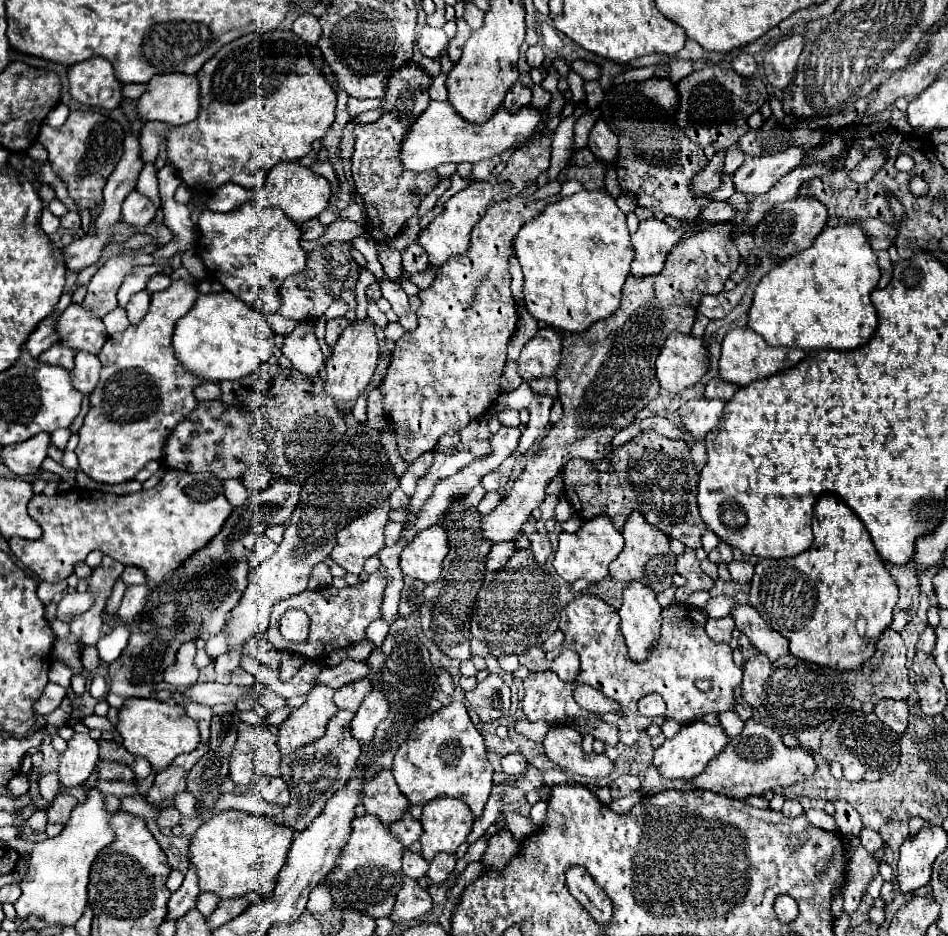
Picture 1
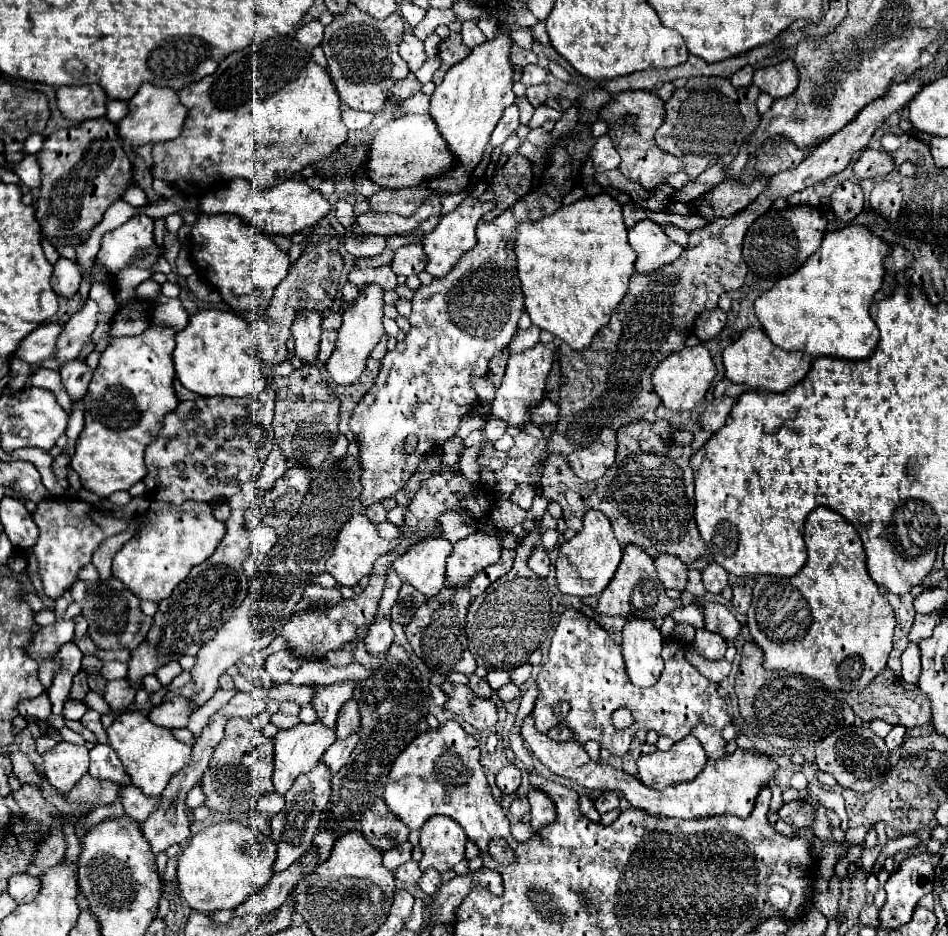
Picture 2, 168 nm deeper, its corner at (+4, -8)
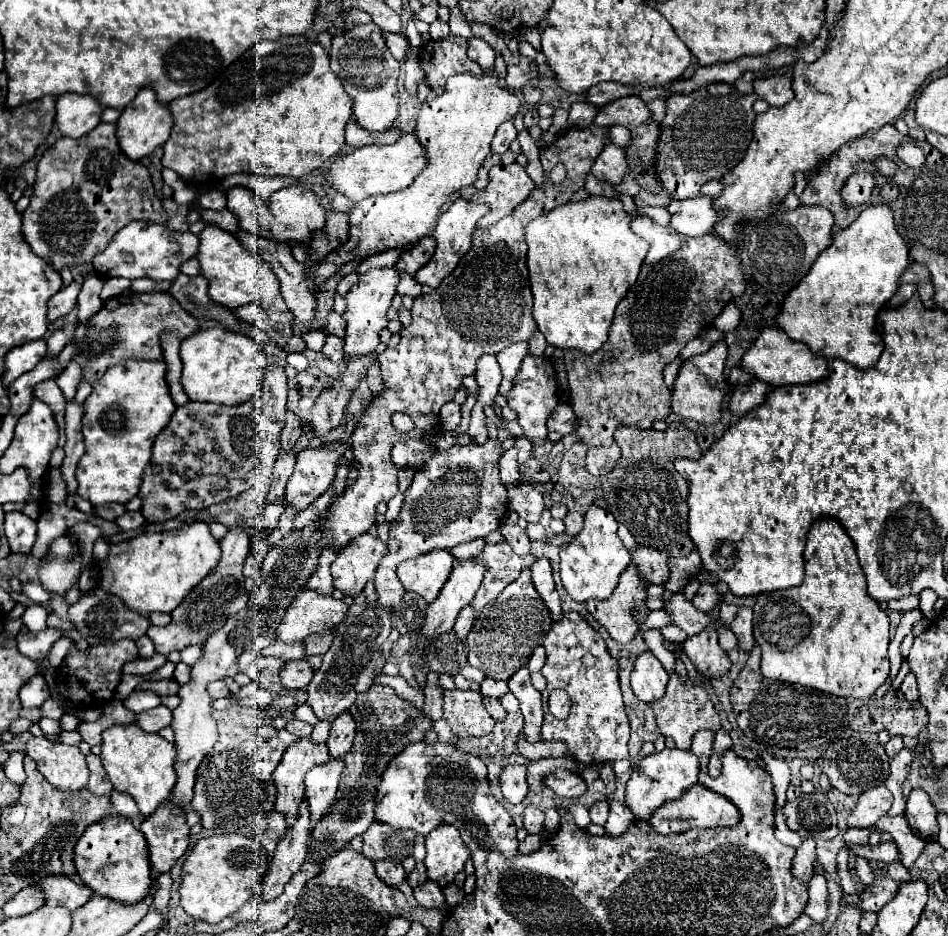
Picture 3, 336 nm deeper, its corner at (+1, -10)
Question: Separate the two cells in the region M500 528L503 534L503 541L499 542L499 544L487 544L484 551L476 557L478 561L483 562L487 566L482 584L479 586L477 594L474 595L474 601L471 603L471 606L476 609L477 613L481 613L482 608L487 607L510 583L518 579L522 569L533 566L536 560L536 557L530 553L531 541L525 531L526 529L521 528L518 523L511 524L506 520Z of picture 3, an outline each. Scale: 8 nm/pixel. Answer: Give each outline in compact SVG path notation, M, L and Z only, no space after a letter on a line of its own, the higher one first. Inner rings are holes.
M506 520L500 526L503 540L508 542L510 548L518 554L525 556L531 552L531 541L527 535L526 529L521 528L518 523L511 524Z
M503 540L499 544L487 544L476 559L487 566L482 584L471 603L476 612L481 613L482 608L487 607L510 583L518 579L522 569L533 566L536 557L532 553L518 556Z

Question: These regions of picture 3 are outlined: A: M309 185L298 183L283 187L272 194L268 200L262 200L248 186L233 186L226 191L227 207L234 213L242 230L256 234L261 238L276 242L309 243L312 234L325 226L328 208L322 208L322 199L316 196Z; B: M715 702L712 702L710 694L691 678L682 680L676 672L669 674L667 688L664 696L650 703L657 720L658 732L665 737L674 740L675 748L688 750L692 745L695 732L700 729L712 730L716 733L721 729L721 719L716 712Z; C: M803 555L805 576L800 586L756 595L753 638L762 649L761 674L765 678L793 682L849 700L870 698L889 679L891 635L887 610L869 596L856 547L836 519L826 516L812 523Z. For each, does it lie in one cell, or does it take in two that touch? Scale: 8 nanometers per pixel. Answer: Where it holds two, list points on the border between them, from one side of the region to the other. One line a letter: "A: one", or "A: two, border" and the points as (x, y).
A: one
B: one
C: one

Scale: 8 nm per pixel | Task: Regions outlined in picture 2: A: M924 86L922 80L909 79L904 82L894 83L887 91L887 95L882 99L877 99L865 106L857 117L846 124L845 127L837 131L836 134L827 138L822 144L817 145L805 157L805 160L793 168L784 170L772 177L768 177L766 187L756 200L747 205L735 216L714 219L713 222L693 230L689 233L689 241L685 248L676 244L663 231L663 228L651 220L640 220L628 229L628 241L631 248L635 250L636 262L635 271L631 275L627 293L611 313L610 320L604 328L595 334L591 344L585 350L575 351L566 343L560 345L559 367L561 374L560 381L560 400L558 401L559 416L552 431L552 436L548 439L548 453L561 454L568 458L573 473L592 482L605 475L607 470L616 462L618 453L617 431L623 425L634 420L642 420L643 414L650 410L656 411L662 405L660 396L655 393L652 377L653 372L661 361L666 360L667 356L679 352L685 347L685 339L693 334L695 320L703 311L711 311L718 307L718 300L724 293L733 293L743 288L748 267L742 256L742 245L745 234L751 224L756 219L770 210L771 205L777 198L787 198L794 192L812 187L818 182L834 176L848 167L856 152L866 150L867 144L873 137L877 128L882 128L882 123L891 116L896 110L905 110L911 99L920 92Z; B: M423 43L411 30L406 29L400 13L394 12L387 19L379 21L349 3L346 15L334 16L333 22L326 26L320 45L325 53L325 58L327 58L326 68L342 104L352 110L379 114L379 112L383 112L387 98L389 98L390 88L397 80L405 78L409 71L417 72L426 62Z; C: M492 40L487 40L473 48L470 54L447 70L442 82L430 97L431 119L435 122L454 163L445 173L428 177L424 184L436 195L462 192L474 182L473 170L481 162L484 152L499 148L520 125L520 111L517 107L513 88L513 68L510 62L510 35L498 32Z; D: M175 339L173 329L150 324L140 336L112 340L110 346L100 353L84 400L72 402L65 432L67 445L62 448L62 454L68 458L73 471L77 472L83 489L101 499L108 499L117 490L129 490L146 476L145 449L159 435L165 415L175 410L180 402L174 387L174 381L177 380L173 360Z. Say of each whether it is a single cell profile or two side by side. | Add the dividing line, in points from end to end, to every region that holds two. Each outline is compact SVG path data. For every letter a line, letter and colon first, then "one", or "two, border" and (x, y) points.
A: two, border (682, 248), (674, 260), (662, 267), (647, 272), (636, 272)
B: two, border (406, 29), (398, 38), (396, 44), (398, 54), (410, 70)
C: two, border (515, 103), (509, 105), (500, 115), (489, 136), (487, 143), (489, 147)
D: two, border (82, 401), (83, 426), (78, 433), (75, 449), (69, 462)

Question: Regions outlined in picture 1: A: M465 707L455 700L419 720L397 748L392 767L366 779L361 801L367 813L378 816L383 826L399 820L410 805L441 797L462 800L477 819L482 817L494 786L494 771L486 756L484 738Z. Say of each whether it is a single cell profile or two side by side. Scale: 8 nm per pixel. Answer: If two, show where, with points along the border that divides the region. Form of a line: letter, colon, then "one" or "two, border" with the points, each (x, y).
A: two, border (390, 768), (398, 788), (410, 804)

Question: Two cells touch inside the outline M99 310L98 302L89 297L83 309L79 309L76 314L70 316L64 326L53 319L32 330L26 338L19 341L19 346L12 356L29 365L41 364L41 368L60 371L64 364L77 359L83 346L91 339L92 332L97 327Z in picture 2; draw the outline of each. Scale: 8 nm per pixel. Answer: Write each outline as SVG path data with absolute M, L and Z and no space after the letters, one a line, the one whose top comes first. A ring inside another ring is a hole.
M89 297L83 309L70 316L64 324L56 342L54 357L52 360L43 361L41 368L60 371L64 364L77 359L79 352L91 339L92 332L97 327L99 310L98 302Z
M54 319L41 324L19 341L19 346L12 356L29 365L52 360L62 327L62 324L58 324Z

